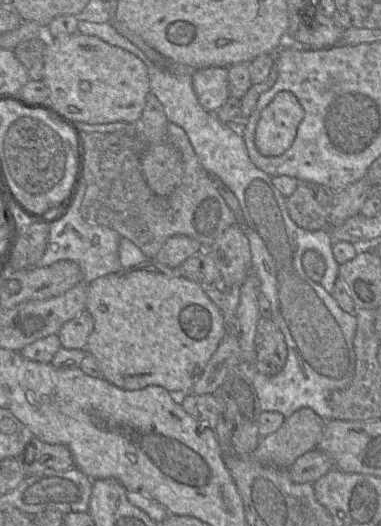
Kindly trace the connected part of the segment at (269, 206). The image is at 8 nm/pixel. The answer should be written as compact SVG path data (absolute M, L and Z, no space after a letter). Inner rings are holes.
M81 20L78 22L78 31L86 35L97 36L109 44L124 48L145 63L148 69L151 92L161 102L167 121L184 130L203 168L211 176L219 177L239 201L240 225L249 241L251 251L251 270L261 282L261 292L271 305L271 319L283 333L287 345L286 364L279 374L268 377L258 372L252 377L261 410L279 412L288 418L302 408L310 408L323 420L331 420L332 412L329 407L331 393L346 389L351 384L355 374L353 340L357 319L354 313L343 311L331 295L335 281L338 279L340 265L334 259L332 253L334 241L331 239L328 229L309 231L295 224L289 216L286 198L275 188L271 177L251 162L238 129L222 123L215 113L206 111L199 103L192 86L192 75L197 69L176 66L169 62L167 62L168 66L154 63L135 44L119 33L110 22L96 23ZM307 250L318 252L324 259L326 269L319 283L311 280L302 267L302 257Z

